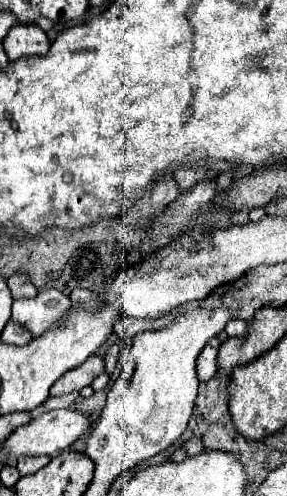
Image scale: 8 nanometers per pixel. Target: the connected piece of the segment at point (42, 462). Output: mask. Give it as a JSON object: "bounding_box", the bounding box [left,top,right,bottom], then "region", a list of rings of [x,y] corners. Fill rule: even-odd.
{"bounding_box":[16,457,52,475],"region":[[[26,457],[26,459],[20,459],[20,463],[16,465],[20,475],[32,475],[36,471],[40,471],[42,467],[46,467],[48,463],[52,461],[52,457]]]}

